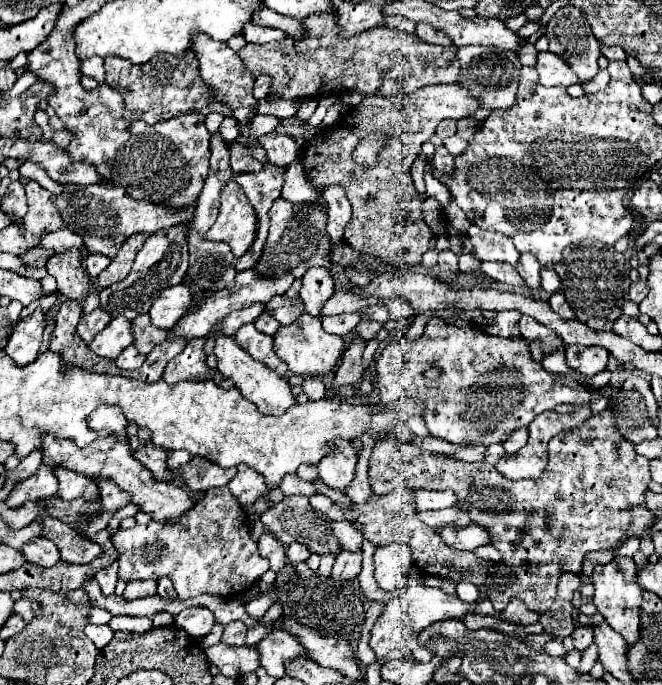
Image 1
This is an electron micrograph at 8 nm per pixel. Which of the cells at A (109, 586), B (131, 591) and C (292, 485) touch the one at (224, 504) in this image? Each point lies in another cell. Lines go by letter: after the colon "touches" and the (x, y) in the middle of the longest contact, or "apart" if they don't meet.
A: touches (118, 569)
B: touches (142, 580)
C: apart

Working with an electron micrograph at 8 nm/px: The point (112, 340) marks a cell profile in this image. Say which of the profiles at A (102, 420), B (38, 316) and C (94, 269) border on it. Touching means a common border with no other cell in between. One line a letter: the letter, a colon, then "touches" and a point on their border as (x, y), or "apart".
A: apart
B: apart
C: apart

